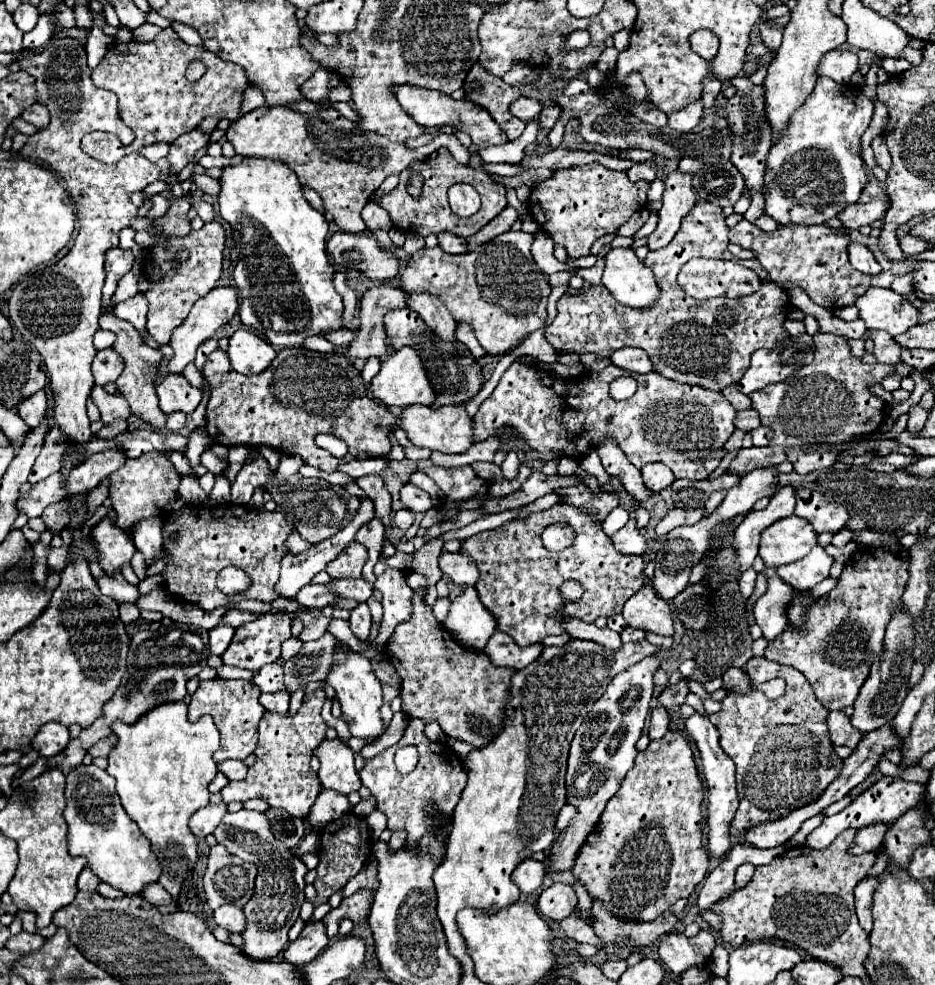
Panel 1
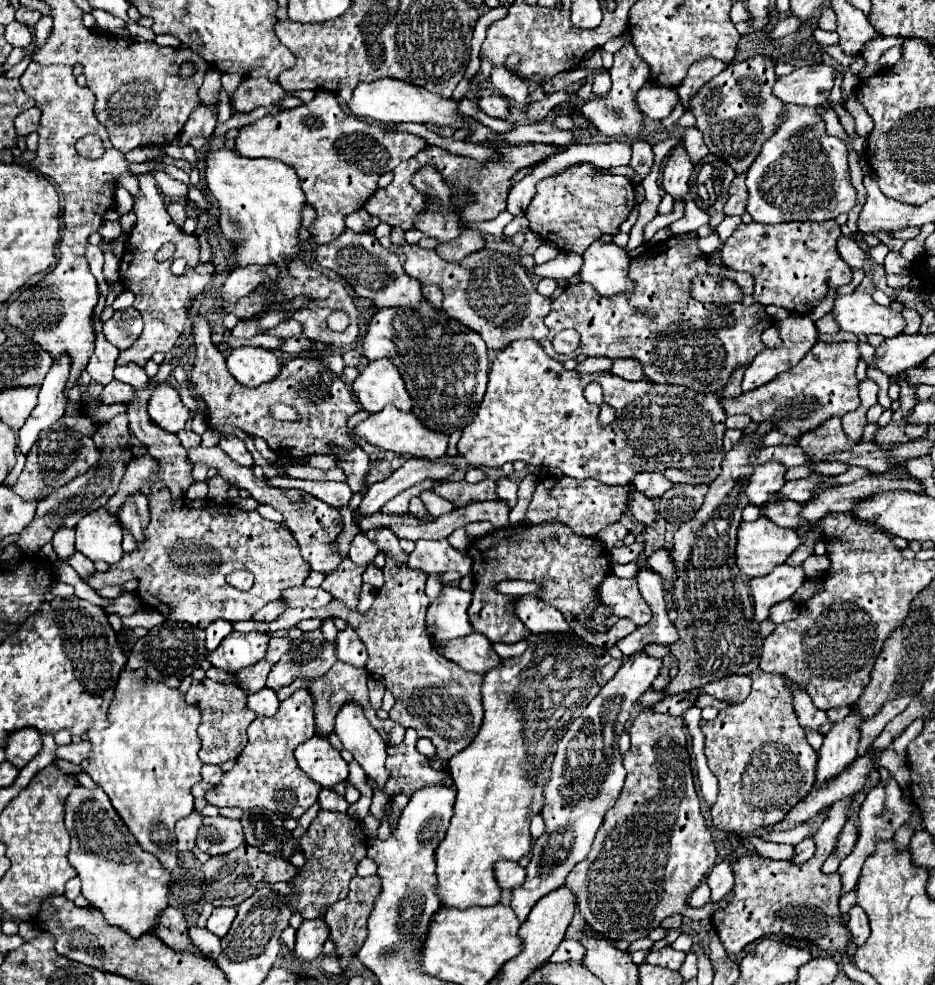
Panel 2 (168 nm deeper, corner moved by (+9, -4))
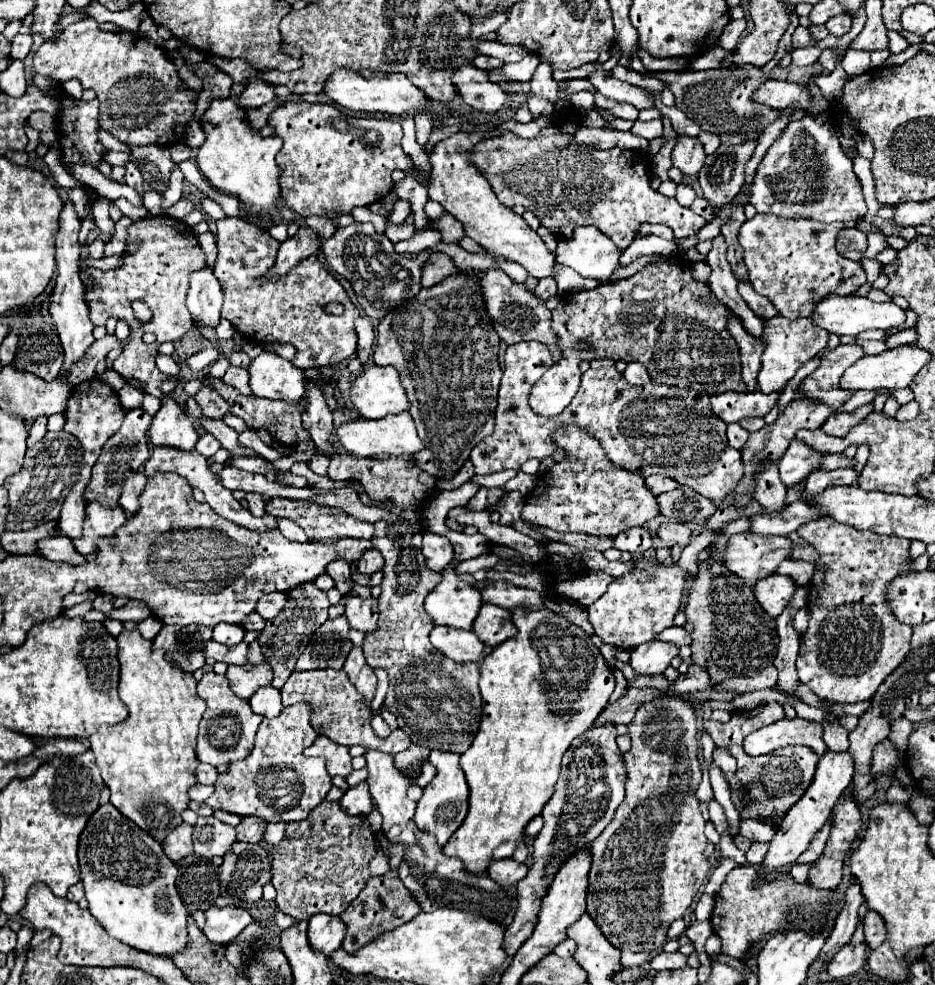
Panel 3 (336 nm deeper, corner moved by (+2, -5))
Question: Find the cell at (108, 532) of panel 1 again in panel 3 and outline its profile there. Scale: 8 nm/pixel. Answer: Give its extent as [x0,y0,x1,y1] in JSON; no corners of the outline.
[73,502,127,554]

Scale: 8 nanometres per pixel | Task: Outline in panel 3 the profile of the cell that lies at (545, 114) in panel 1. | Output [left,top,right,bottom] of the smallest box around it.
[531,58,559,100]

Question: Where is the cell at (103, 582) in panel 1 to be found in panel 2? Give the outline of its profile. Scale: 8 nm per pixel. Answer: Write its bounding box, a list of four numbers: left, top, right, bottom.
[68,553,96,577]

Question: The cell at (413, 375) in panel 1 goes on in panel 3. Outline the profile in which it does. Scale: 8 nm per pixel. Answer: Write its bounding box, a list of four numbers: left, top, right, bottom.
[351,366,409,420]

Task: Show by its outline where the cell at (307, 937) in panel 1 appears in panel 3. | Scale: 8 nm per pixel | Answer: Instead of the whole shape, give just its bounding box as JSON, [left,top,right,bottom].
[309,914,345,956]

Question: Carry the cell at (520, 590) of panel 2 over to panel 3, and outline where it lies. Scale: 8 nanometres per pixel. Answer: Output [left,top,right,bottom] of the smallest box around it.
[555,570,615,606]

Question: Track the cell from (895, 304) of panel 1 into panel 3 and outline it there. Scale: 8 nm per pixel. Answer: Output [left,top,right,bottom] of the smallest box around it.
[811,294,905,336]

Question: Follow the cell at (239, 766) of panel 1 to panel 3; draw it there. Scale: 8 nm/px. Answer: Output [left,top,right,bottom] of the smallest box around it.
[195,764,219,784]

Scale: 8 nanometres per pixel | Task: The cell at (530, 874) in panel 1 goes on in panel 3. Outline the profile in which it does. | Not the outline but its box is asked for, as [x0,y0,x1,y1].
[487,858,527,886]

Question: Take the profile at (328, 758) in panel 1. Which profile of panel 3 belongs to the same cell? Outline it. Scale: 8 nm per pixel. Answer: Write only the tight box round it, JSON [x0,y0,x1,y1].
[305,736,353,776]

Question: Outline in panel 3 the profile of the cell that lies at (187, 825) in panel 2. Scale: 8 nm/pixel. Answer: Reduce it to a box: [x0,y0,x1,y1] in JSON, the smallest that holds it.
[163,824,193,862]

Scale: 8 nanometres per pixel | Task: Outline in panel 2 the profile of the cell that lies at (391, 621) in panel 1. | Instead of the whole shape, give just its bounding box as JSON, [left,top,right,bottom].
[362,565,384,589]

